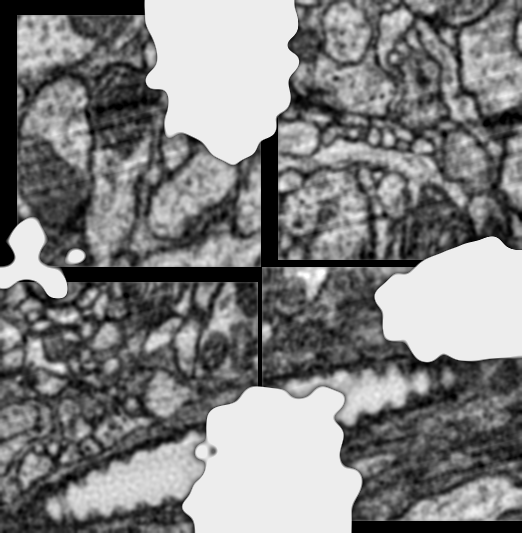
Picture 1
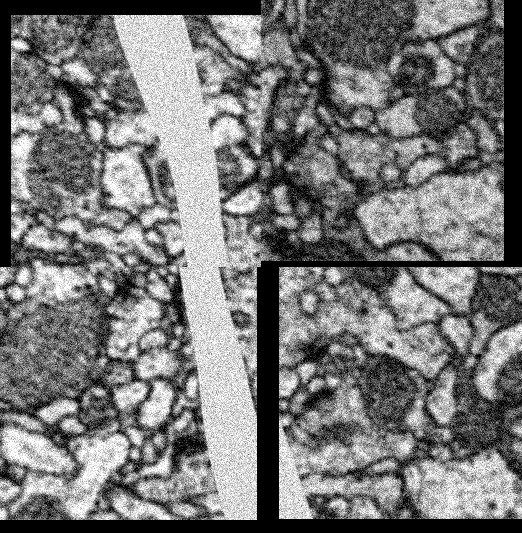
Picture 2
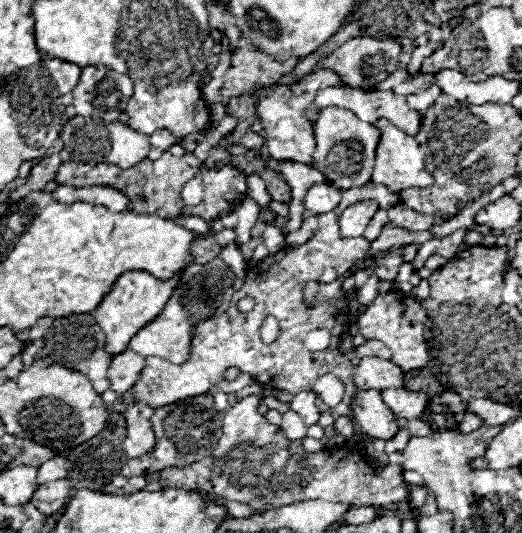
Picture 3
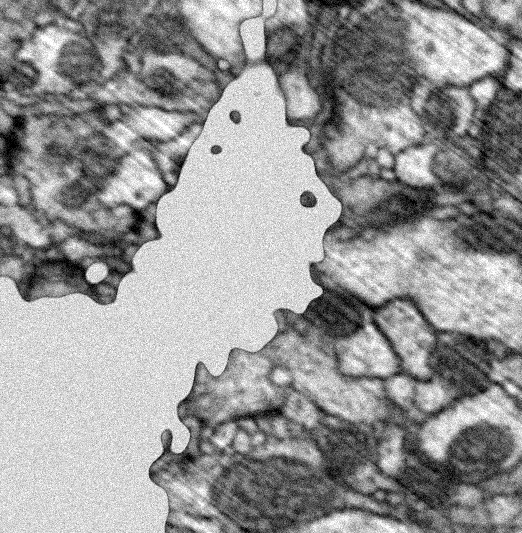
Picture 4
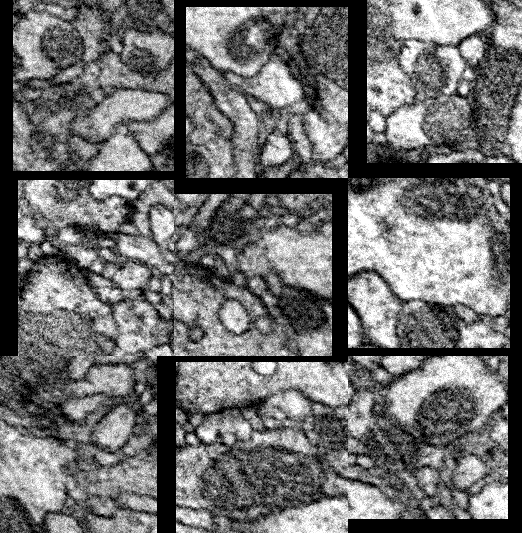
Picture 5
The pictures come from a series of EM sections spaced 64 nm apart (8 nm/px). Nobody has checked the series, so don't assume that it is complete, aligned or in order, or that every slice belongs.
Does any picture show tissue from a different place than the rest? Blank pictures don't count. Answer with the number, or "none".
1

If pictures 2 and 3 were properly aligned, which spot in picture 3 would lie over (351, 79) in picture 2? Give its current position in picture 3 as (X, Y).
(169, 103)

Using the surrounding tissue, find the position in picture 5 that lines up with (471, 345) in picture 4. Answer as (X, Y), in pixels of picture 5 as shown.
(439, 313)

